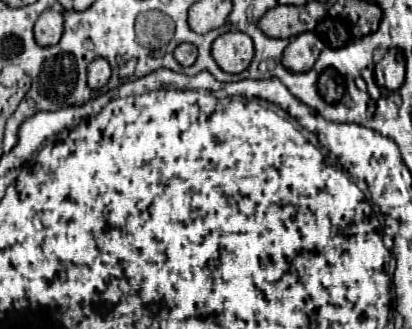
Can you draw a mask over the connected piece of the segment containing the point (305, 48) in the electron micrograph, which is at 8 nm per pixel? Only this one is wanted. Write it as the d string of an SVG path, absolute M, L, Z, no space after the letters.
M304 32L290 40L282 54L282 64L286 66L286 70L300 74L314 66L318 54L320 50L316 48L316 36L312 32Z

